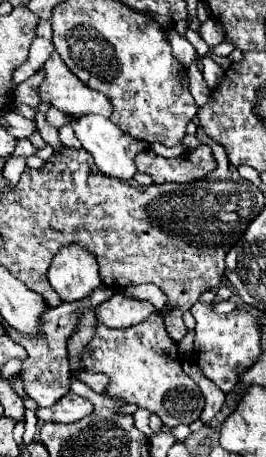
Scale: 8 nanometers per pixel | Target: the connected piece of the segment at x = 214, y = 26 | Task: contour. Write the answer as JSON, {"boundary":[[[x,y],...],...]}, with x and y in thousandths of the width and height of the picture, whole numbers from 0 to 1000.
{"boundary":[[[786,39],[786,44],[756,48],[748,74],[756,74],[756,83],[763,83],[793,105],[816,101],[816,96],[831,96],[831,92],[846,88],[846,66],[831,61],[831,53],[823,53],[808,39]]]}

